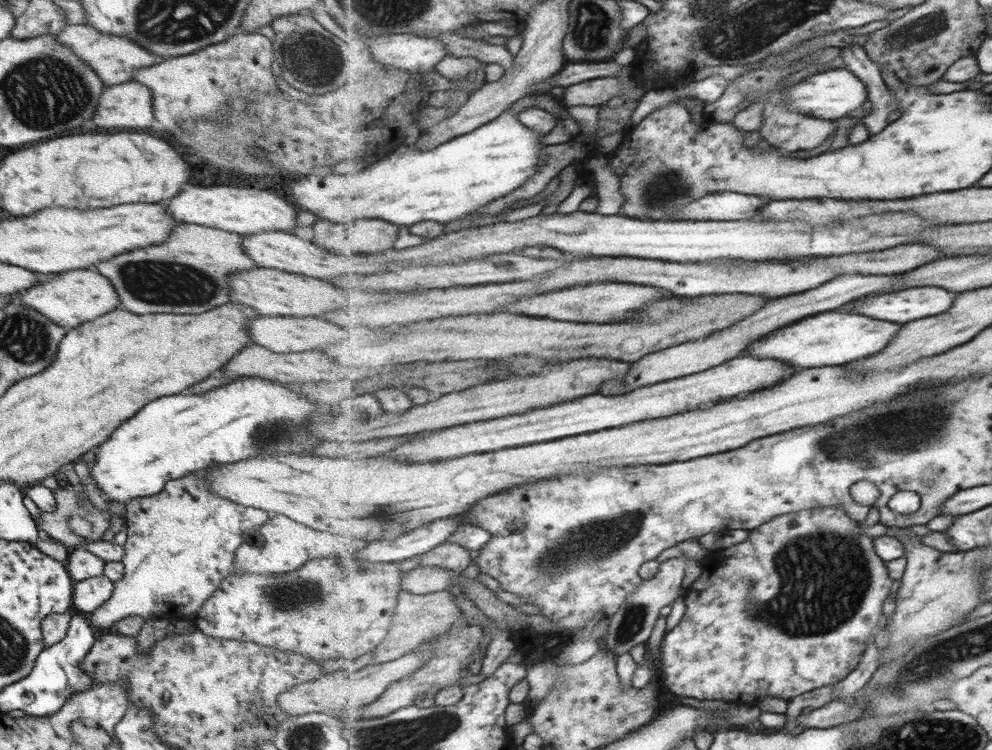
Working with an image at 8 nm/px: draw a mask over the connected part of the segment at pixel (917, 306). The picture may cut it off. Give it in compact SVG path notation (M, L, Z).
M912 288L866 300L860 314L868 314L890 322L910 322L948 312L956 302L956 294L944 288Z

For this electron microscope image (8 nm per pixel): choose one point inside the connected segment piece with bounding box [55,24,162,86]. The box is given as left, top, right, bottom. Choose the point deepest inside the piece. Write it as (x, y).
(115, 59)

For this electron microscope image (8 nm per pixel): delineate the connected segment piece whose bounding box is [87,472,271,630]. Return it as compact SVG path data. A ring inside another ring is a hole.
M200 472L168 481L158 494L130 499L126 503L124 518L128 536L121 560L125 573L122 580L114 582L112 596L100 608L87 614L90 624L104 630L129 616L138 615L144 619L155 616L173 621L198 612L202 603L220 586L222 579L234 573L234 553L246 536L257 533L270 516L265 510L219 497L207 487L207 480Z

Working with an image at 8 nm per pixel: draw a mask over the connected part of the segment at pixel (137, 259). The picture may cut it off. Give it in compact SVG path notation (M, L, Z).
M179 223L168 240L146 248L125 252L92 267L102 274L118 293L122 308L133 314L203 314L230 302L228 276L240 271L254 269L257 264L245 253L243 236L190 223Z

